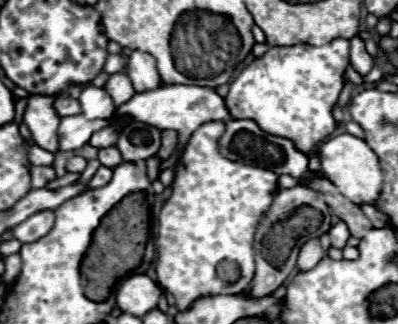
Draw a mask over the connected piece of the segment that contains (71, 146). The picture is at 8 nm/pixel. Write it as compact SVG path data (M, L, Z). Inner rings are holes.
M83 115L63 117L59 125L59 149L61 151L75 151L89 143L91 135L111 121L87 121Z

